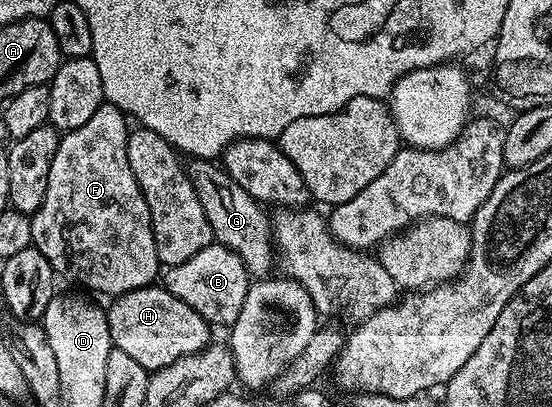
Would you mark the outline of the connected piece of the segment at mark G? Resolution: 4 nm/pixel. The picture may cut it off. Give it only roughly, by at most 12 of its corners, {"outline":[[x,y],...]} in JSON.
{"outline":[[192,159],[188,180],[213,240],[249,276],[271,276],[269,212],[219,162]]}

